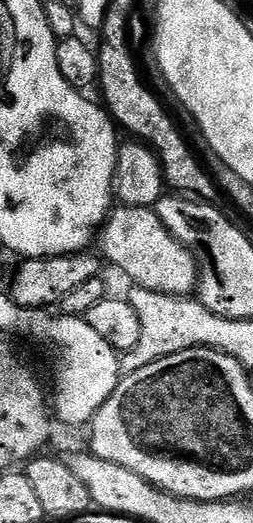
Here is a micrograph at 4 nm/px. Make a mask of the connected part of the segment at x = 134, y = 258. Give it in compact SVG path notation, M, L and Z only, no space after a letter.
M116 206L98 232L97 247L98 243L102 258L106 262L108 259L121 274L128 275L136 287L144 287L153 293L185 296L196 290L199 268L195 256L169 233L169 229L165 229L161 217L157 217L152 208Z

